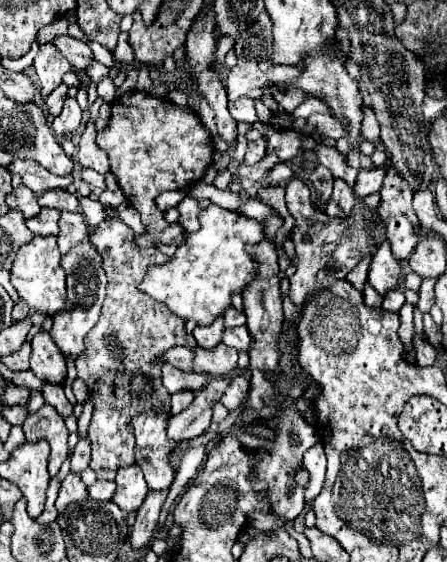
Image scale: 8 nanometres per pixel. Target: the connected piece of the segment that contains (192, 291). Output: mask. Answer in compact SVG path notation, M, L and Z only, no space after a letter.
M217 204L205 208L199 222L199 232L187 234L185 246L177 248L171 262L149 268L139 288L153 300L163 302L183 320L195 320L199 326L209 326L231 306L233 294L241 294L243 288L257 278L259 264L245 248L265 240L265 232L259 220L225 210Z

